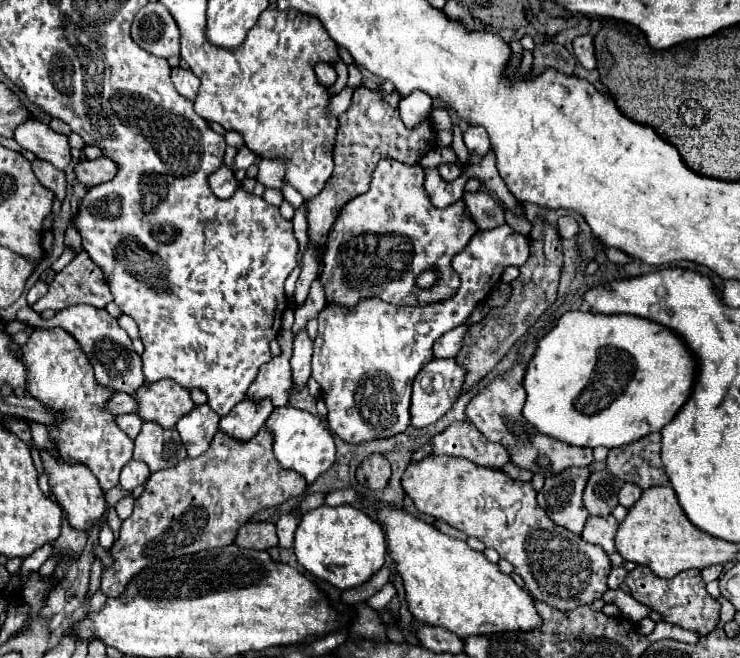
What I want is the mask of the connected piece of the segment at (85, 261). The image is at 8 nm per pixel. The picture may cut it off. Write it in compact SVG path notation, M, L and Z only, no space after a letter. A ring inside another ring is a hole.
M81 250L61 272L55 274L53 282L49 284L49 292L47 292L41 300L37 300L31 308L33 308L37 314L41 314L41 312L47 310L47 308L59 312L59 310L63 310L63 308L75 306L75 304L79 304L79 302L91 304L91 306L95 306L95 308L105 308L107 302L111 302L111 300L113 300L113 296L111 296L111 292L109 292L109 288L107 288L107 284L105 284L105 280L103 280L101 270L91 262L91 258L87 256L87 252Z

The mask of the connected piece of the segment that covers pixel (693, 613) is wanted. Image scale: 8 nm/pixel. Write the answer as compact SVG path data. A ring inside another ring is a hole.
M637 566L633 572L627 574L625 584L631 590L631 596L639 600L641 604L651 606L655 612L663 616L663 620L671 624L679 624L687 630L697 630L701 636L709 634L717 626L719 620L719 602L711 598L705 590L705 582L701 578L699 570L687 570L681 572L669 580L655 576L647 566Z

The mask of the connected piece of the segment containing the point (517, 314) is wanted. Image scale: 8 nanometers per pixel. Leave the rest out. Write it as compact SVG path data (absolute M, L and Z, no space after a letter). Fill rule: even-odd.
M533 222L529 240L531 240L531 254L529 254L527 262L519 268L521 272L519 272L517 280L511 284L513 294L509 296L509 300L505 302L505 306L501 310L491 308L489 314L479 324L473 324L469 328L467 336L463 338L463 348L455 356L457 364L467 368L463 392L469 390L473 384L477 384L481 378L485 378L495 368L495 364L509 352L509 348L529 330L529 326L533 326L537 322L537 318L557 298L557 286L559 286L561 268L563 268L563 252L561 252L561 242L559 242L557 230L549 228L543 222Z

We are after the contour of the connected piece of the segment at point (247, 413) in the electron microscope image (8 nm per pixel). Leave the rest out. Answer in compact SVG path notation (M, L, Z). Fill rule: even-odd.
M243 400L227 416L221 418L221 430L239 442L247 442L259 432L271 412L273 404L269 400L263 400L259 404Z

